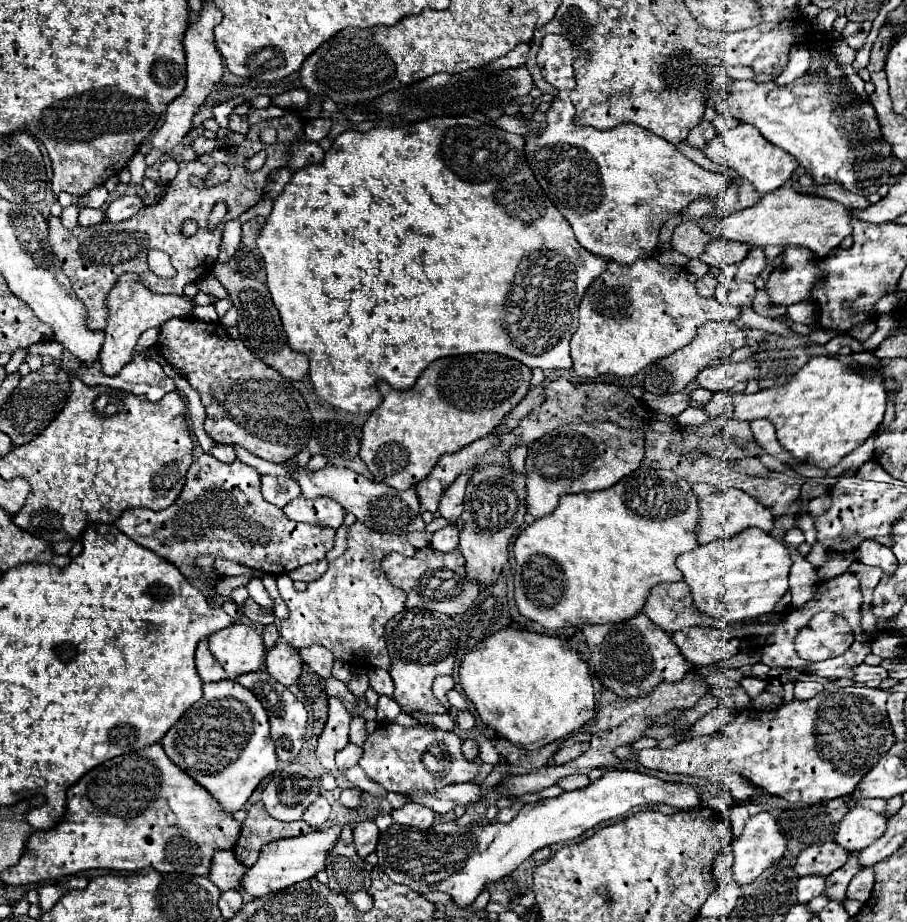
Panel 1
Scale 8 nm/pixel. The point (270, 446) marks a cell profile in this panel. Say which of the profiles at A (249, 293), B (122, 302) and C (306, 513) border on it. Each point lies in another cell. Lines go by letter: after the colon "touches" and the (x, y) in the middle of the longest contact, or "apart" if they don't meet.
A: touches (264, 361)
B: touches (175, 317)
C: apart

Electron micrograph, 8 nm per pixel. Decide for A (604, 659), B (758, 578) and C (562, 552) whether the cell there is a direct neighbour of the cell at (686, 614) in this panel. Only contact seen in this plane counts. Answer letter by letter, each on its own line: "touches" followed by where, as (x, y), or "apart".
A: touches (655, 623)
B: touches (693, 602)
C: touches (655, 586)

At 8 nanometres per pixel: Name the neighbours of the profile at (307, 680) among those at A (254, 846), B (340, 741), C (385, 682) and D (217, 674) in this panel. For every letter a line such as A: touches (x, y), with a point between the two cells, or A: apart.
A: apart
B: touches (326, 716)
C: apart
D: apart

